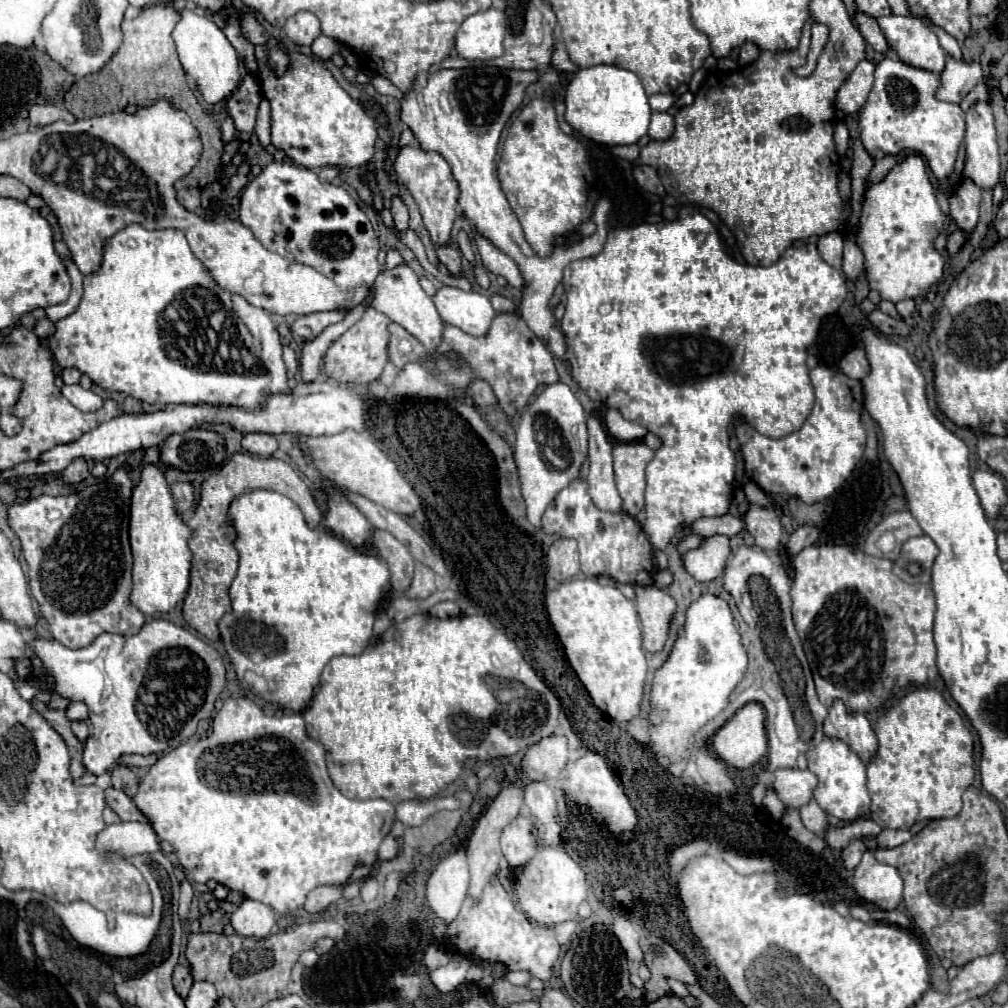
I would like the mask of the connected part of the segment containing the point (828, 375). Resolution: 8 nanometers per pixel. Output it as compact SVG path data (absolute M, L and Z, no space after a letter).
M828 366L810 370L810 380L816 392L816 404L798 432L774 440L758 434L750 424L740 424L736 426L736 438L750 478L766 494L800 498L806 504L816 504L832 496L862 458L864 426L860 422L860 412L864 406L864 392L858 380Z

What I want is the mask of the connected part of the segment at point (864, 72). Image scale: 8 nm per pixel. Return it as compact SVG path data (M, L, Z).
M862 60L848 76L844 86L838 90L836 108L840 108L844 114L856 114L864 106L872 90L872 84L874 84L874 64L870 60Z

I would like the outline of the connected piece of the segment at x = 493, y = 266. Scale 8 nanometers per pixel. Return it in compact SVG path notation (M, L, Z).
M476 236L476 244L478 244L478 252L482 256L484 268L496 276L506 278L508 284L512 284L514 288L522 288L524 280L520 276L520 270L516 268L516 264L504 254L500 252L490 240L484 240L484 236Z

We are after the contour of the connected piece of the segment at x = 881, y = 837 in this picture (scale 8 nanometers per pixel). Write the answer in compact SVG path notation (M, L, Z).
M882 830L878 834L878 846L880 848L896 848L904 842L908 842L912 834L908 830Z

